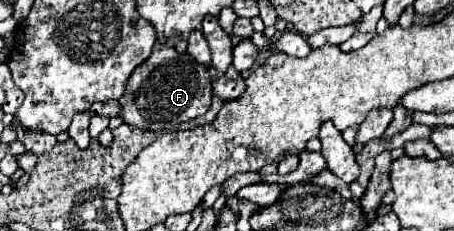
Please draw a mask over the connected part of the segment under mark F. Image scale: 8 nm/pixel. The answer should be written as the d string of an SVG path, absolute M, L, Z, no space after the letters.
M155 43L149 59L137 65L129 77L125 93L119 99L121 111L117 117L143 131L169 133L183 121L205 115L211 105L211 91L213 87L207 65L197 63L189 53L177 53L175 47Z

